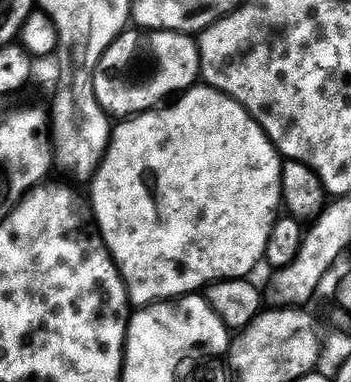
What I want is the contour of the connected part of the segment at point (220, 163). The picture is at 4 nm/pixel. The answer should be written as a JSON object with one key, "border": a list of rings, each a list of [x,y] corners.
{"border":[[[206,84],[192,86],[190,90],[178,95],[174,101],[162,108],[146,110],[143,114],[122,119],[112,129],[111,142],[108,144],[103,162],[99,164],[94,177],[90,179],[89,205],[92,214],[95,215],[95,225],[99,227],[99,234],[105,240],[117,264],[123,283],[127,285],[127,294],[131,298],[132,307],[142,308],[154,306],[157,302],[179,300],[188,294],[202,291],[216,282],[251,276],[255,265],[264,261],[269,236],[275,227],[275,219],[281,214],[279,205],[283,202],[283,165],[285,165],[284,159],[261,128],[261,124],[253,120],[250,112],[241,104],[237,104],[237,100],[225,96],[220,90],[214,90]]]}

